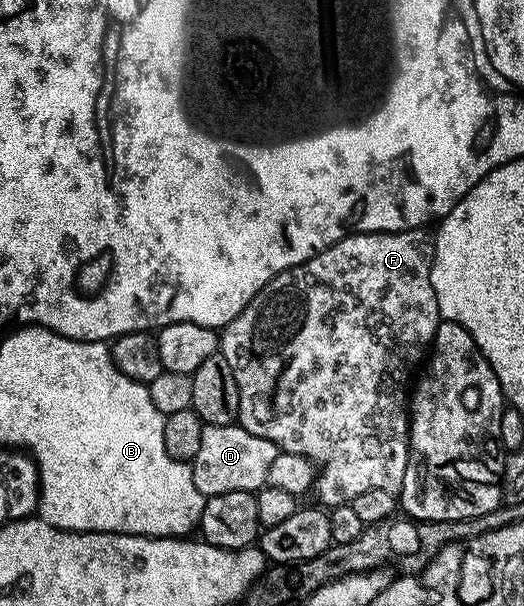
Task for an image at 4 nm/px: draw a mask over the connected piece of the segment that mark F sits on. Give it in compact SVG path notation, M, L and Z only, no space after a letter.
M425 227L409 228L403 232L354 232L343 240L333 244L323 252L316 252L304 263L284 270L272 282L264 286L244 306L244 310L231 324L220 332L220 355L232 366L236 386L240 394L240 410L237 423L254 436L268 438L278 449L302 455L316 466L316 479L313 483L313 495L318 495L317 503L329 509L346 506L358 494L368 490L386 490L401 493L404 486L404 474L410 464L410 413L408 411L408 389L411 387L410 375L414 367L423 363L428 349L434 343L434 335L440 321L436 294L432 290L432 262L434 261L434 236L426 233Z

